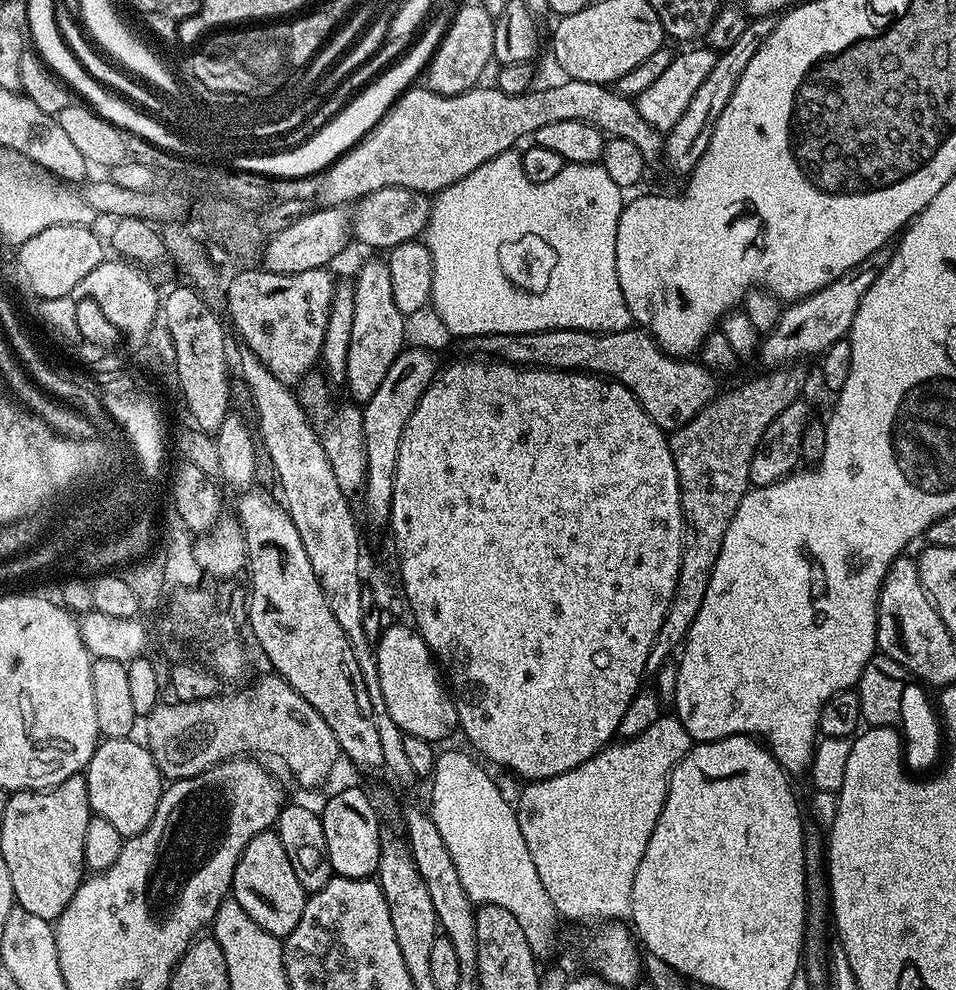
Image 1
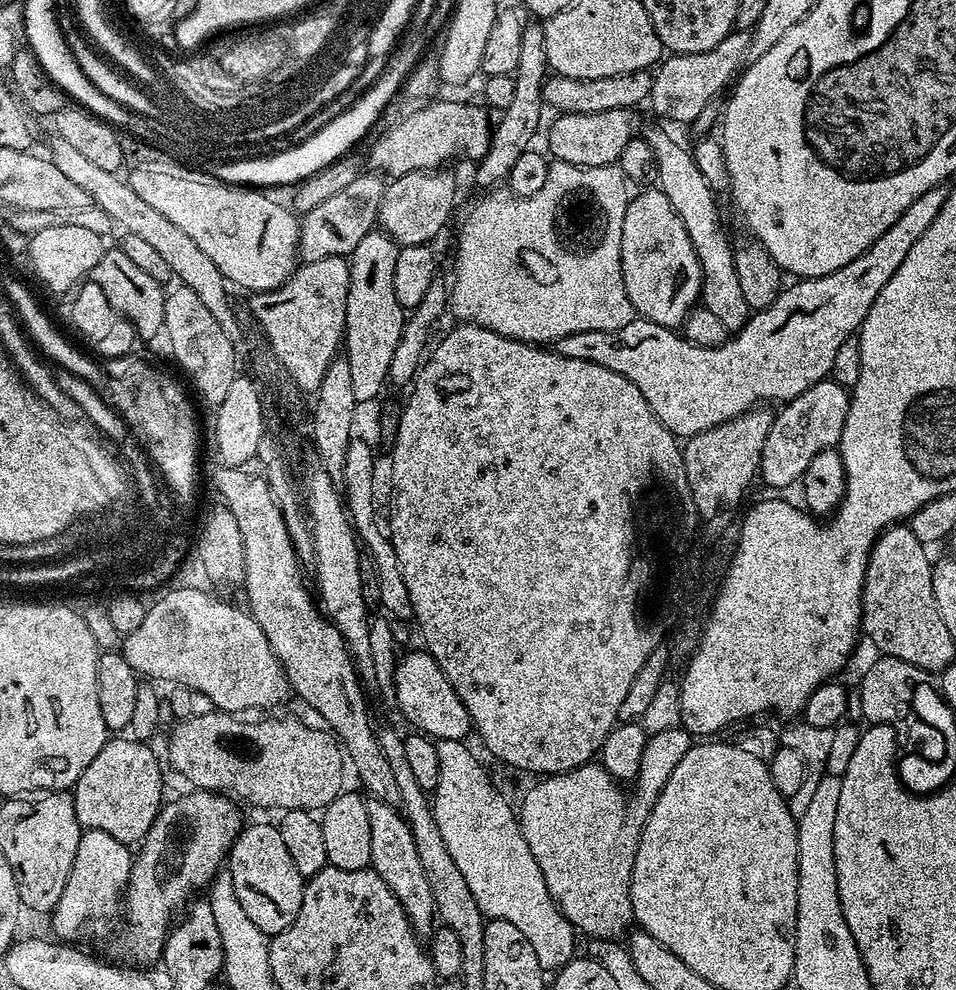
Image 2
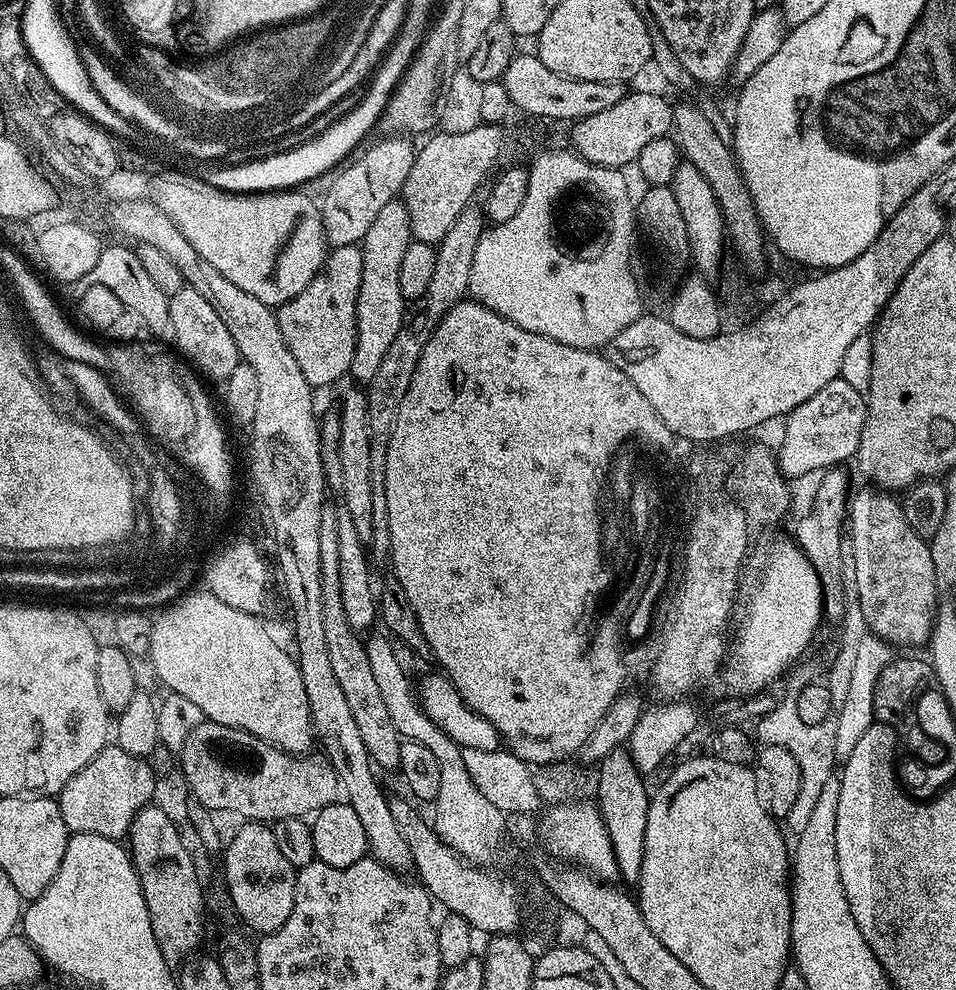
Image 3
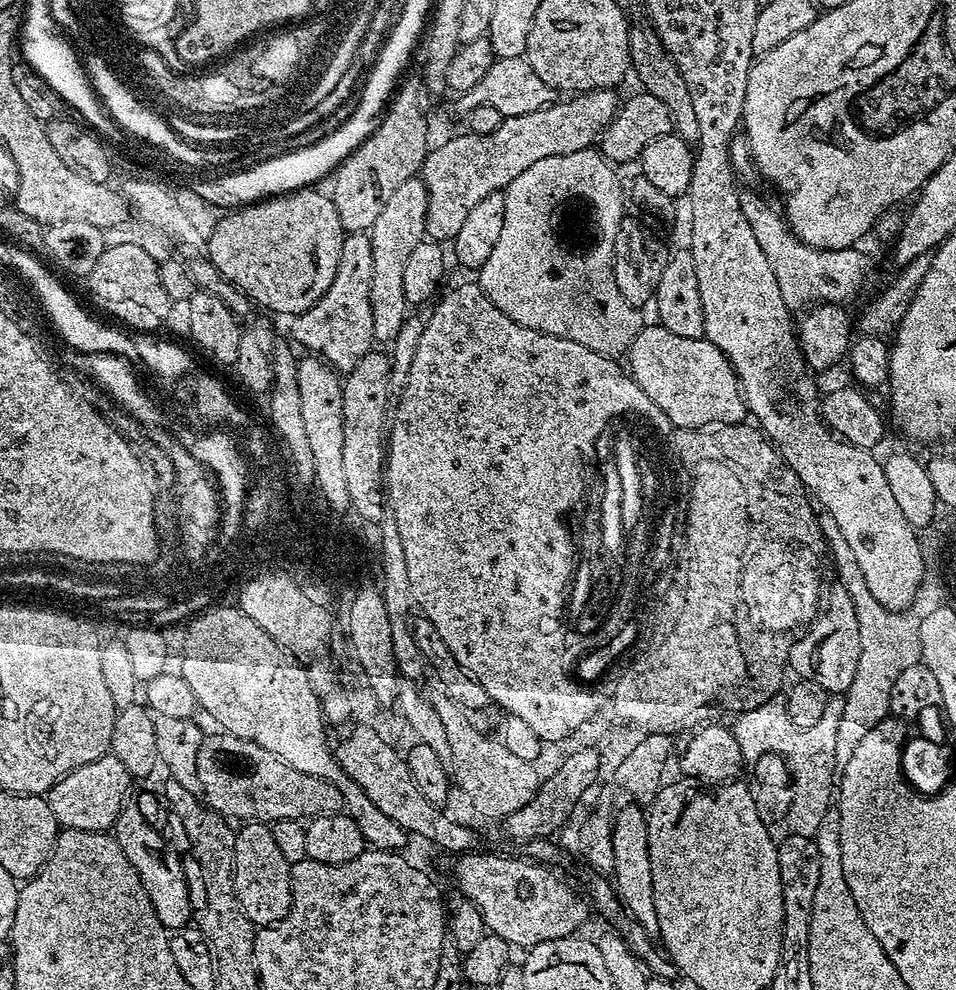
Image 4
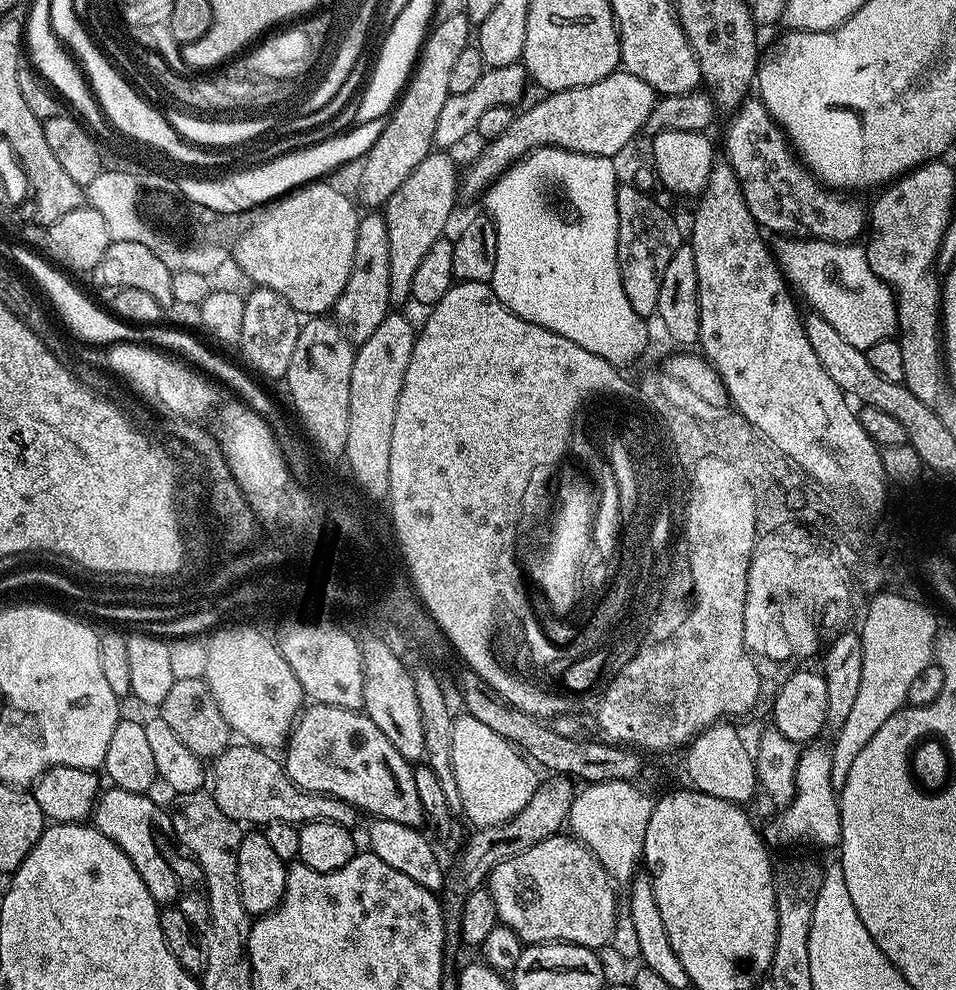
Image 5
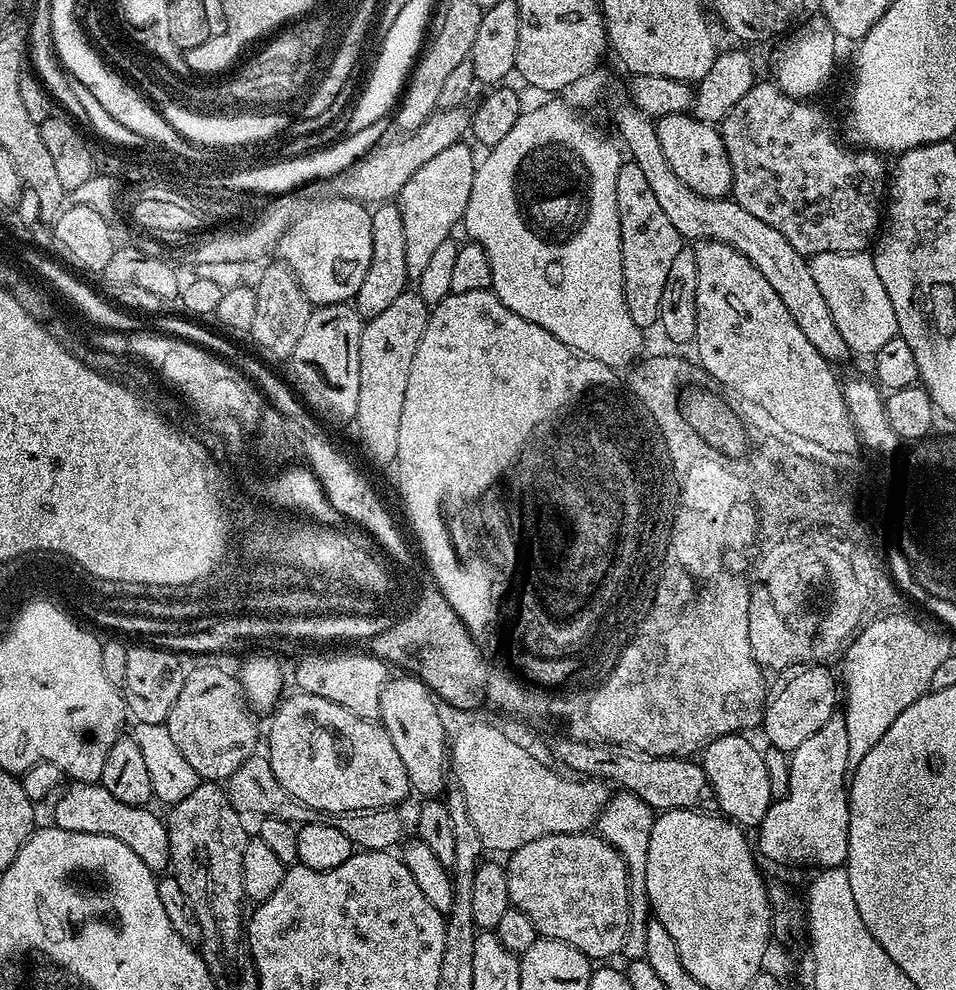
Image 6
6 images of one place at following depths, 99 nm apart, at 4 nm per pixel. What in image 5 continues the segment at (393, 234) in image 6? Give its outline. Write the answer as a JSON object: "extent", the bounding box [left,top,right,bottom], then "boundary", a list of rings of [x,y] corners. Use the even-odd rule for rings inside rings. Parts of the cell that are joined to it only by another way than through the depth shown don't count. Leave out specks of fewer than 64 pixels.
{"extent":[334,210,392,341],"boundary":[[[368,210],[360,216],[358,242],[354,246],[354,266],[346,282],[346,290],[338,298],[334,319],[353,341],[370,338],[378,326],[387,318],[392,299],[390,298],[390,242],[386,234],[386,222],[376,210]]]}

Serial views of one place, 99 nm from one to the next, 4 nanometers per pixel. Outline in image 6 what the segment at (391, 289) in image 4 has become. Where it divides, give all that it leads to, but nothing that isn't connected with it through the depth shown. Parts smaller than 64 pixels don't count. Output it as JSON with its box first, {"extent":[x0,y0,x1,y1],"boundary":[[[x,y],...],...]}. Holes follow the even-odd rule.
{"extent":[398,142,478,278],"boundary":[[[461,142],[446,146],[446,150],[439,152],[436,157],[430,158],[430,162],[426,162],[426,166],[418,166],[418,170],[414,170],[414,174],[400,190],[398,207],[402,218],[406,270],[409,277],[418,278],[422,274],[422,270],[426,270],[426,262],[430,262],[430,257],[438,250],[438,246],[442,246],[442,242],[449,240],[453,235],[452,231],[458,228],[463,221],[466,202],[470,202],[470,186],[474,186],[474,174],[478,167],[477,157],[472,157],[472,152],[466,145],[467,143]]]}

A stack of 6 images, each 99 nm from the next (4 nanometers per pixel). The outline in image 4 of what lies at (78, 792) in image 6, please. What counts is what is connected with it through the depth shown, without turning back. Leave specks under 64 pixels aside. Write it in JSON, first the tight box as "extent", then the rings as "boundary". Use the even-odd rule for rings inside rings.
{"extent":[114,792,192,930],"boundary":[[[138,792],[129,795],[127,804],[118,814],[114,839],[126,854],[126,862],[134,866],[150,898],[150,906],[154,906],[154,914],[158,914],[158,922],[169,930],[187,928],[191,921],[188,919],[192,916],[192,896],[188,893],[184,864],[172,845],[178,837],[178,821],[157,793],[156,797],[152,792]]]}

